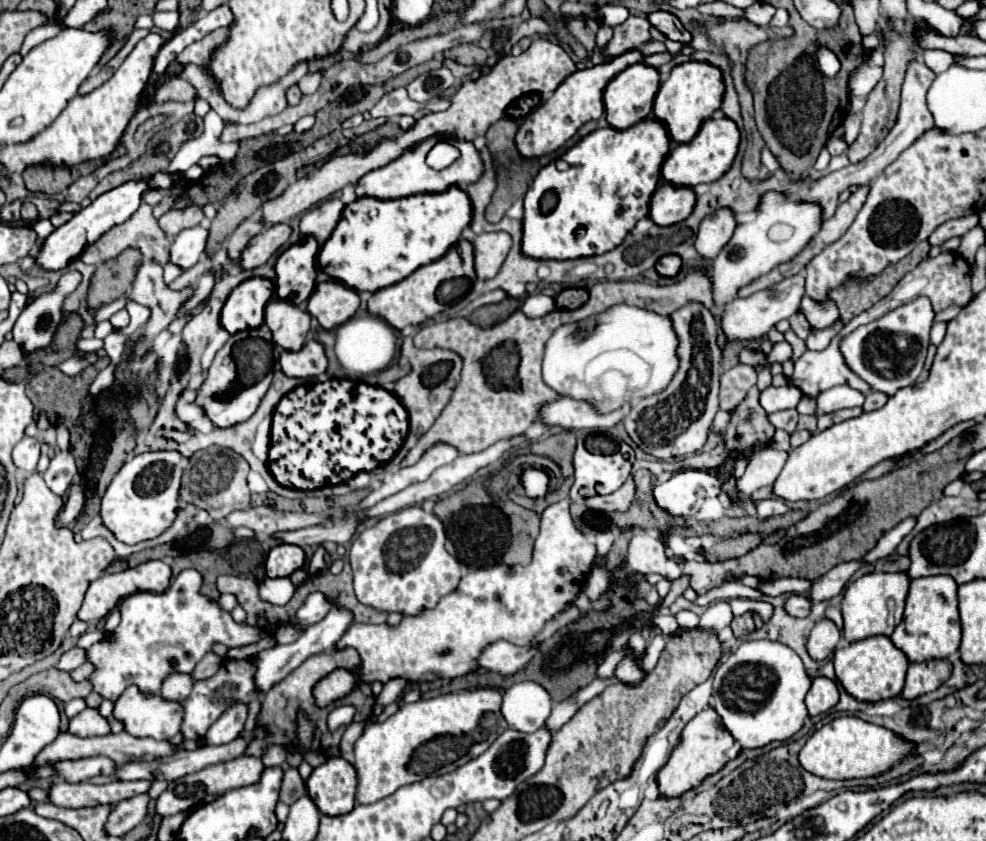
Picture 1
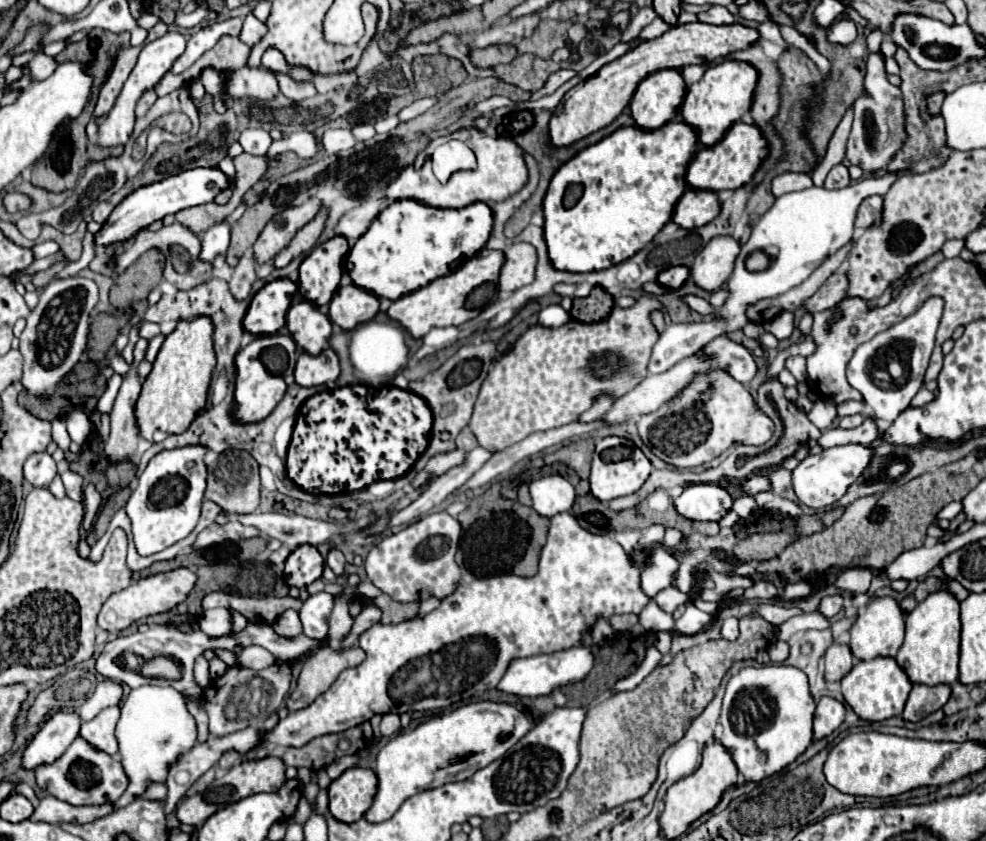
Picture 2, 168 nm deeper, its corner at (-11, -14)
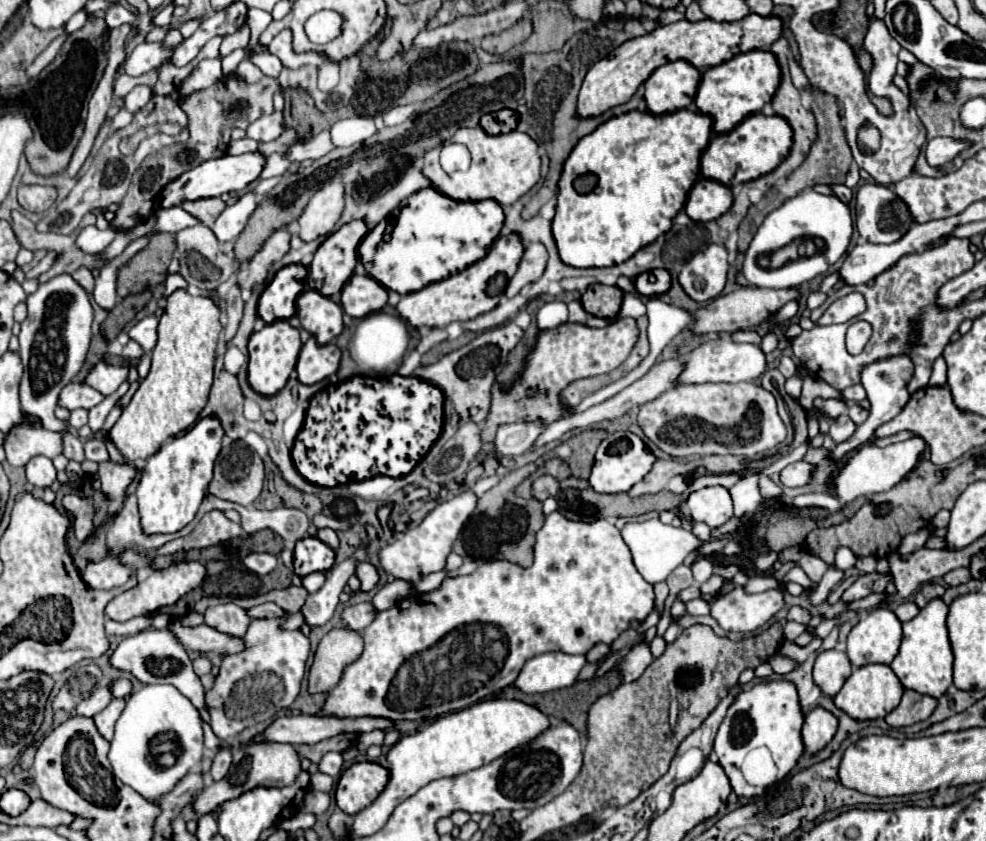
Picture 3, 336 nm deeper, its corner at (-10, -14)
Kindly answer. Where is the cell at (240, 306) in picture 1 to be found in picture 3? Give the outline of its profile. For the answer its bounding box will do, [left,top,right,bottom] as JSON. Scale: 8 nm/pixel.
[259,265,307,323]

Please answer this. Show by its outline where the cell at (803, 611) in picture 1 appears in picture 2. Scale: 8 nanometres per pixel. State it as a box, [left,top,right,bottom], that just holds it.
[820,595,844,619]

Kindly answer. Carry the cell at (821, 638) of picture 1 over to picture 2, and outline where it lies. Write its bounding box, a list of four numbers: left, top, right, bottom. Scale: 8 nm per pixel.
[824,645,854,683]

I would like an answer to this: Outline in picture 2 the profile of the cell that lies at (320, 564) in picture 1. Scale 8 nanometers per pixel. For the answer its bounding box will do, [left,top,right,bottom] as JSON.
[326,549,344,575]

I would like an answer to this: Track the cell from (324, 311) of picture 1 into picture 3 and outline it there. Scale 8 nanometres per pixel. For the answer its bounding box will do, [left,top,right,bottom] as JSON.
[341,275,387,319]

